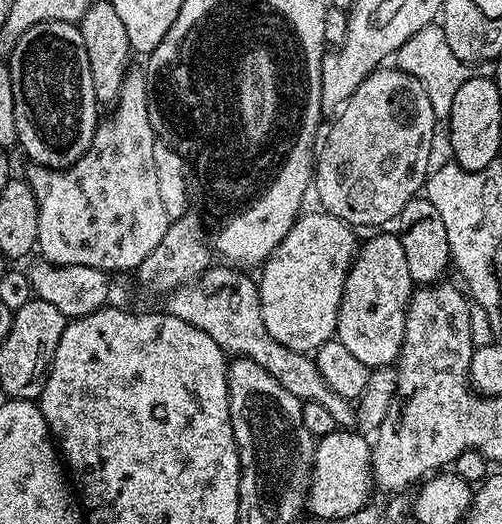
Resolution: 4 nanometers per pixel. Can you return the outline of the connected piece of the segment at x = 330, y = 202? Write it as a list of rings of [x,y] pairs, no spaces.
[[[382,65],[361,83],[356,93],[350,95],[337,115],[338,120],[331,125],[330,132],[325,132],[316,151],[313,194],[317,201],[322,202],[319,203],[321,210],[340,217],[355,229],[385,228],[382,226],[393,224],[408,201],[412,201],[426,186],[432,167],[430,154],[434,151],[436,126],[432,101],[428,101],[428,93],[416,77],[398,70],[397,66]]]

